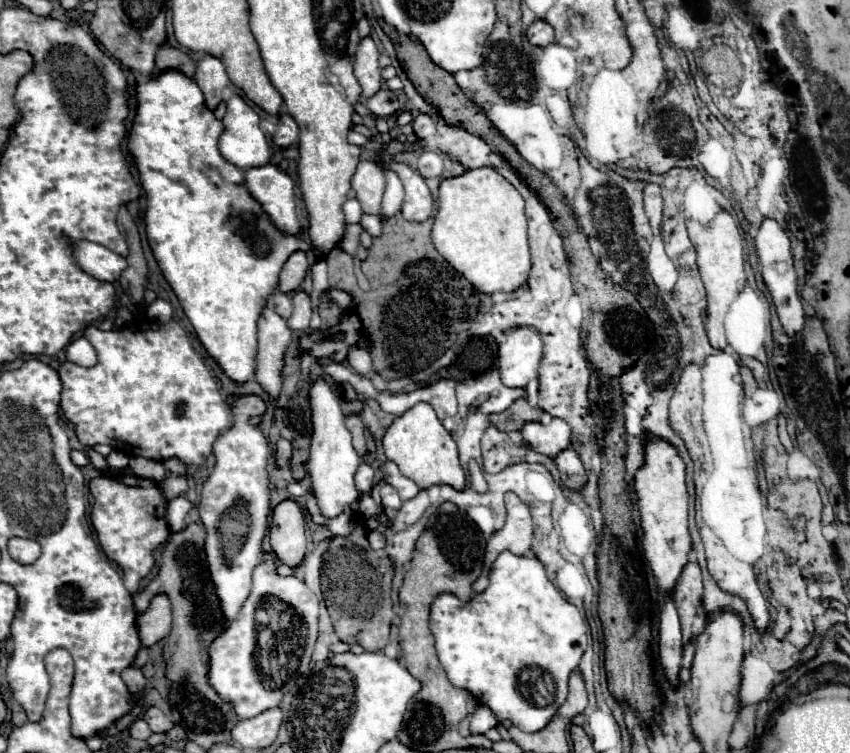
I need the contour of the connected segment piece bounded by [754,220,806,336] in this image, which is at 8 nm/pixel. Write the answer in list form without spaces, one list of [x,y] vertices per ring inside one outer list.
[[[764,220],[762,226],[758,228],[754,244],[756,244],[760,264],[762,264],[762,278],[764,278],[766,288],[772,294],[772,302],[776,306],[780,324],[782,324],[786,336],[796,336],[806,324],[806,314],[802,308],[802,300],[798,296],[798,282],[796,282],[796,270],[794,270],[794,262],[792,262],[790,238],[776,220]]]

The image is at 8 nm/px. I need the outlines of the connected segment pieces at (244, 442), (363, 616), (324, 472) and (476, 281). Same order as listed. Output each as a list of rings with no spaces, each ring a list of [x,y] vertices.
[[[232,396],[234,426],[214,442],[216,466],[202,486],[198,504],[200,520],[206,528],[206,560],[210,568],[222,612],[228,622],[236,618],[244,600],[250,596],[252,570],[262,556],[262,538],[268,532],[270,516],[270,474],[268,474],[268,440],[258,430],[260,416],[266,410],[258,396]]]
[[[358,518],[356,528],[344,536],[334,536],[324,552],[320,574],[322,594],[336,630],[336,636],[346,644],[362,644],[364,650],[382,650],[388,644],[390,624],[394,618],[390,588],[394,564],[390,556],[378,556],[368,544],[368,532],[378,526],[378,518]]]
[[[318,378],[316,382],[310,384],[308,396],[312,408],[312,440],[310,440],[310,460],[306,464],[306,470],[312,478],[312,488],[316,492],[316,500],[320,504],[322,514],[332,518],[342,514],[346,506],[350,506],[360,498],[360,492],[354,484],[354,474],[362,458],[356,454],[352,446],[352,436],[344,426],[344,412],[340,406],[342,400],[336,396],[330,384],[326,384],[324,378]]]
[[[468,170],[440,184],[438,212],[432,242],[448,264],[484,294],[514,292],[530,276],[530,250],[526,238],[524,200],[518,190],[496,170]]]

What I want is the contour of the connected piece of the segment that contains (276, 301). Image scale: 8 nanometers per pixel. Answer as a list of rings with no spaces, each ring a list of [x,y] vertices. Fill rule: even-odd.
[[[276,290],[274,296],[272,296],[272,308],[274,308],[284,320],[288,320],[288,316],[292,314],[292,300],[290,300],[290,296],[288,296],[288,294],[282,294],[280,290]]]

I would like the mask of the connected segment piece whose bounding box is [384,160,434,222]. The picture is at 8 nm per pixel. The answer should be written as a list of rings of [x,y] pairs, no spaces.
[[[394,160],[384,162],[384,166],[392,172],[396,172],[404,184],[406,196],[404,196],[404,204],[402,204],[402,216],[408,222],[424,222],[428,218],[432,218],[434,198],[426,186],[424,178],[410,166],[394,162]]]

